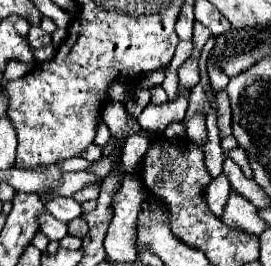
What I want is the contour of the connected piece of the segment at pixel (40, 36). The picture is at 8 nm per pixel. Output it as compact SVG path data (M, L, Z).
M31 27L31 31L29 31L29 45L33 49L41 49L45 45L51 45L51 35L47 35L41 27Z

